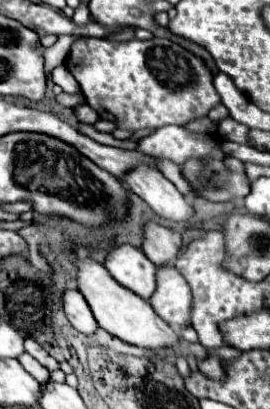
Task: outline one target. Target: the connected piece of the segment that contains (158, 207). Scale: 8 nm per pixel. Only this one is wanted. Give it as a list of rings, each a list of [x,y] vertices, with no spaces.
[[[135,166],[121,178],[131,192],[145,200],[159,216],[181,222],[189,220],[193,208],[187,204],[187,198],[167,180],[155,166]]]

